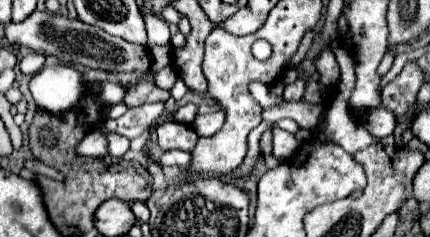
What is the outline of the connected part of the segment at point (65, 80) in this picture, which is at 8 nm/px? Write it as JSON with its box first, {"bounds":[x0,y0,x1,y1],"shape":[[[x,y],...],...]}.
{"bounds":[29,66,81,112],"shape":[[[51,66],[41,68],[37,76],[31,78],[29,90],[37,106],[49,112],[65,112],[65,108],[73,108],[81,98],[81,84],[81,72],[69,66]]]}

